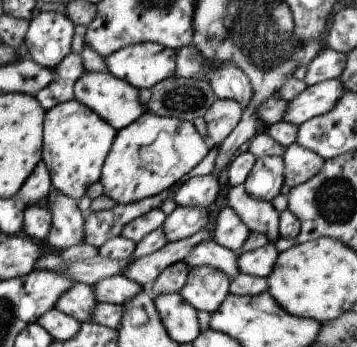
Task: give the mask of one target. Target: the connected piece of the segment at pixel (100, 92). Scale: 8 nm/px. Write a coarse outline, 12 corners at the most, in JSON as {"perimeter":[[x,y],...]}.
{"perimeter":[[83,72],[73,98],[115,131],[146,112],[138,89],[107,73]]}

